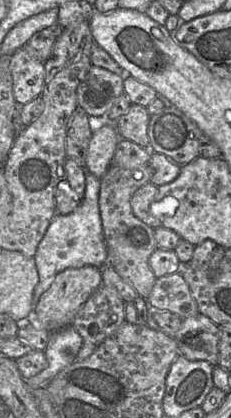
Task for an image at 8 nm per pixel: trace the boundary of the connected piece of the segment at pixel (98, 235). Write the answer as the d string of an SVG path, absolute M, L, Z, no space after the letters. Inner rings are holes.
M85 170L85 195L80 205L67 215L56 213L52 218L35 253L38 282L33 293L33 305L55 276L65 269L87 265L102 268L107 263L108 251L99 210L100 183L101 178Z

